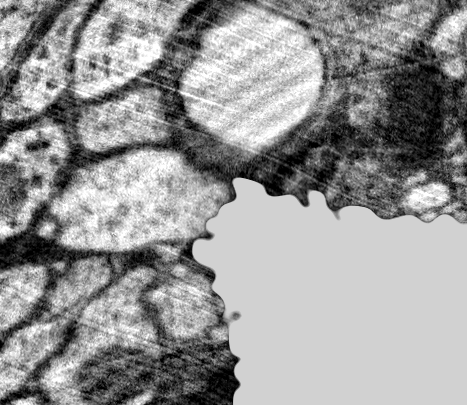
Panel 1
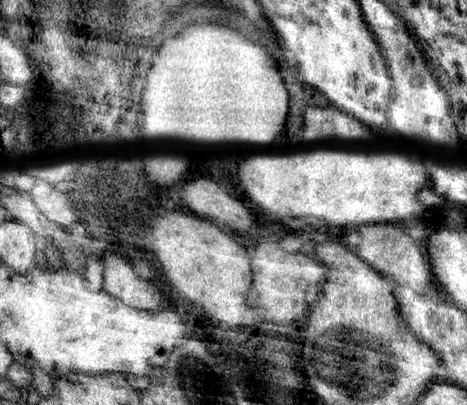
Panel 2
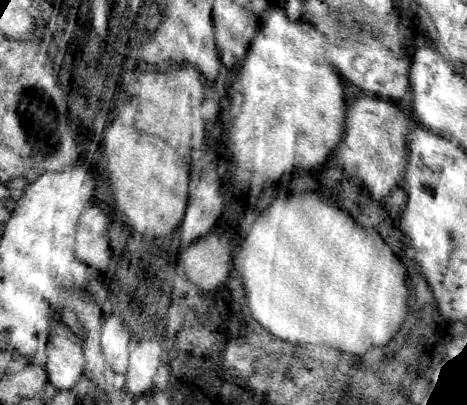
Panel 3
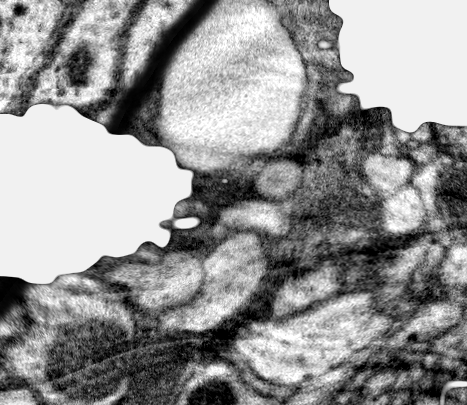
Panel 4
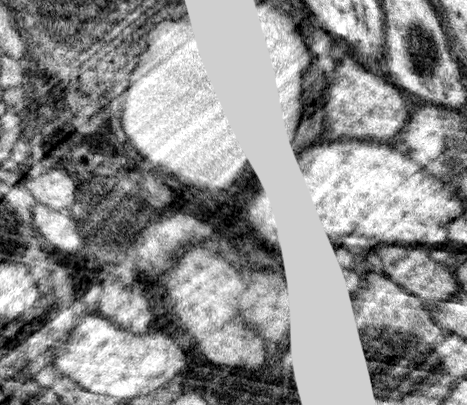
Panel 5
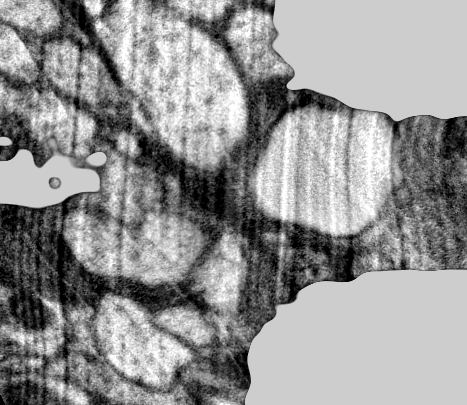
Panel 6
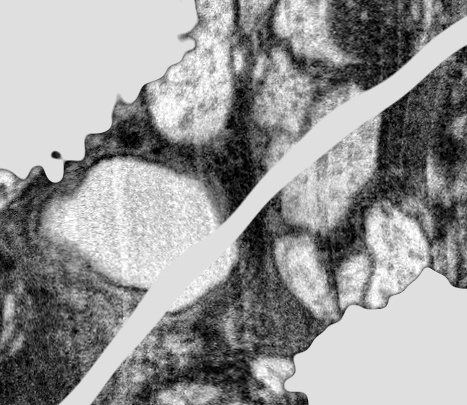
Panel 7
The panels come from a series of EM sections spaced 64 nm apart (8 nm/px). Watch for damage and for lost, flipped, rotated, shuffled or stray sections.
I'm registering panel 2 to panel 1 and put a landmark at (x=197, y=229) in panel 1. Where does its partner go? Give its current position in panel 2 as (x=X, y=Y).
(x=266, y=203)

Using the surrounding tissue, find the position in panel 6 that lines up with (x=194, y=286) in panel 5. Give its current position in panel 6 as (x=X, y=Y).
(x=172, y=262)

